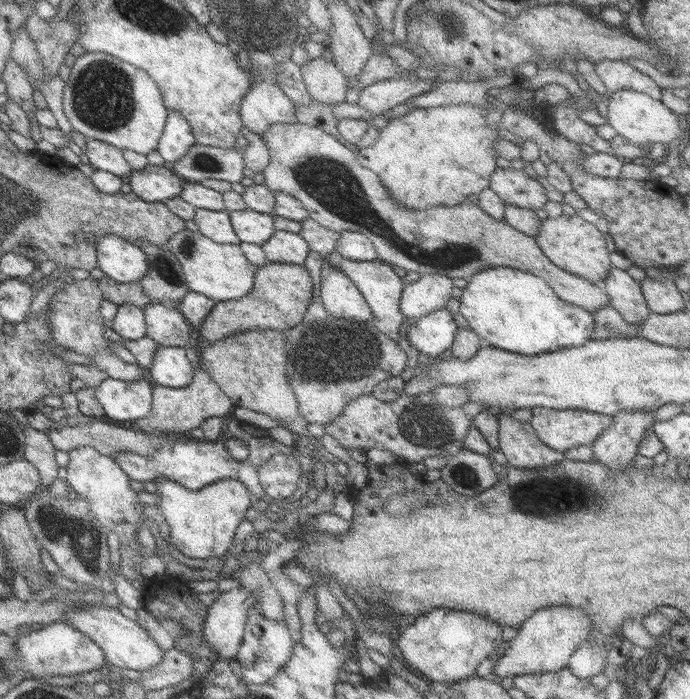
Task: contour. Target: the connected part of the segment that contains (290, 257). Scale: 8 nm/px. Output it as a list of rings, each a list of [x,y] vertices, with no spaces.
[[[283,230],[275,231],[275,233],[261,245],[270,263],[296,264],[296,266],[302,267],[305,266],[305,260],[311,251],[308,243],[299,233],[286,232]]]

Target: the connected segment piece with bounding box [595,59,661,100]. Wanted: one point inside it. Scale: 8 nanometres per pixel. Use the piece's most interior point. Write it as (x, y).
(616, 75)

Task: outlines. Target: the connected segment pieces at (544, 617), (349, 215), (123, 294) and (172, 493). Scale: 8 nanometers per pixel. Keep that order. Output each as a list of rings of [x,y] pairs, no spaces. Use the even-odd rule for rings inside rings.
[[[560,606],[534,612],[517,630],[518,634],[508,642],[504,655],[496,659],[493,670],[496,679],[506,683],[516,676],[557,672],[567,668],[572,654],[588,640],[590,621],[582,609]]]
[[[298,121],[296,124],[272,124],[261,138],[264,140],[270,156],[270,163],[262,172],[264,174],[263,185],[274,194],[282,192],[290,197],[294,196],[308,211],[308,216],[324,228],[339,233],[344,231],[360,232],[369,238],[375,246],[378,261],[382,263],[398,266],[406,273],[417,272],[420,275],[442,275],[451,279],[464,278],[466,280],[477,272],[488,268],[514,268],[514,270],[542,278],[550,285],[550,288],[554,289],[556,296],[568,304],[586,309],[591,313],[609,306],[610,297],[606,294],[602,284],[582,280],[582,278],[554,266],[541,251],[533,236],[528,236],[512,228],[504,220],[496,220],[488,216],[482,208],[468,199],[463,204],[454,207],[409,210],[409,208],[398,205],[390,197],[390,193],[384,190],[378,176],[363,168],[357,162],[357,156],[350,148],[342,145],[340,140],[326,134],[320,128],[301,124]]]
[[[104,275],[97,280],[97,283],[102,291],[103,297],[119,306],[123,304],[133,304],[143,309],[146,305],[154,302],[154,300],[143,291],[139,282],[119,283]]]
[[[158,477],[153,482],[156,484],[158,505],[152,511],[159,511],[164,516],[171,544],[182,554],[204,560],[211,556],[220,558],[232,548],[234,532],[251,507],[252,494],[240,480],[220,480],[196,491],[184,488],[169,478]]]

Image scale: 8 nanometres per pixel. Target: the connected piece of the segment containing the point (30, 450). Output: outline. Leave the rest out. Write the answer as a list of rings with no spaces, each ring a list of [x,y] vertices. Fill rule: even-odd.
[[[24,427],[24,433],[26,446],[24,446],[23,458],[36,468],[41,486],[48,488],[58,478],[59,466],[54,459],[57,448],[52,444],[46,432]]]

